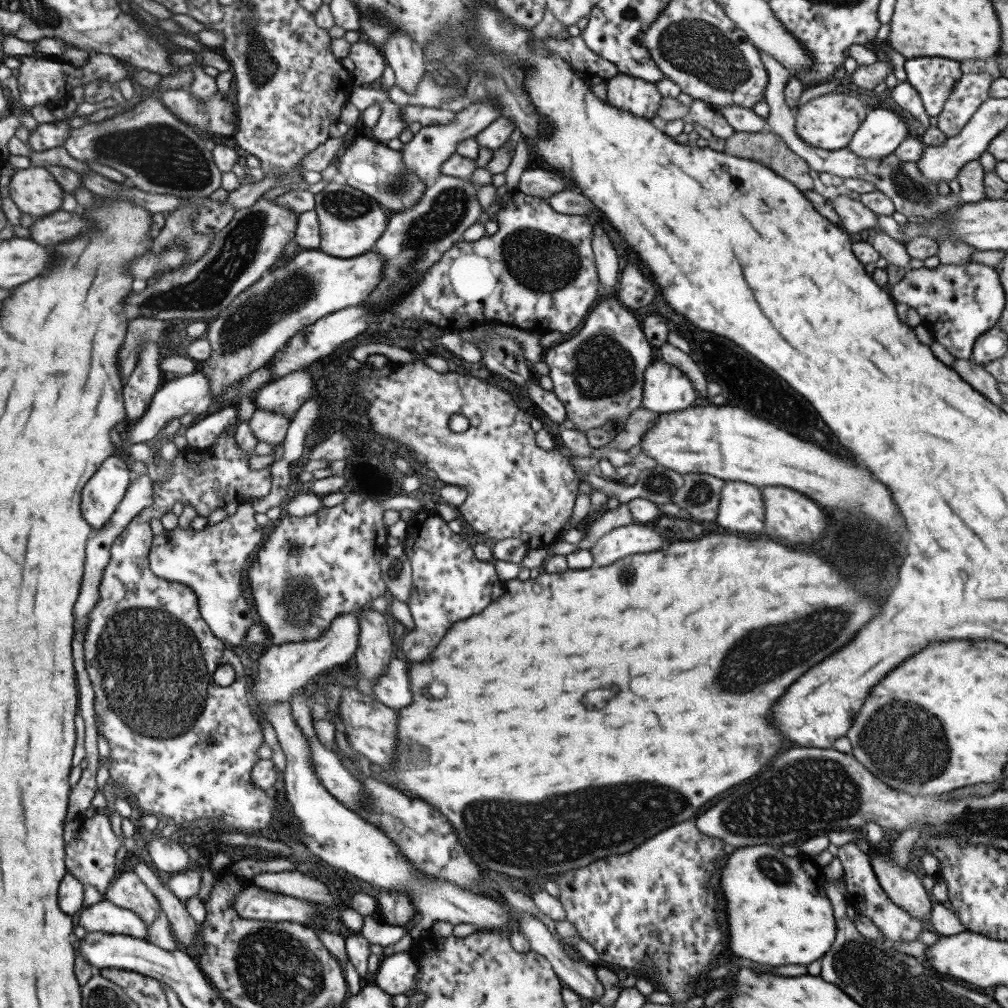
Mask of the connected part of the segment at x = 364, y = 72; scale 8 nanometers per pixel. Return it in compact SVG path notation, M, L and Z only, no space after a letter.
M366 41L355 42L351 46L349 57L355 63L352 86L368 86L382 78L387 62L374 44L368 44Z

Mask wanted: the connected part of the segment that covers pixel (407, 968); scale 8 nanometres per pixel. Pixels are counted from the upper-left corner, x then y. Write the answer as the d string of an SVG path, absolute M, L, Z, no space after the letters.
M397 952L381 957L379 969L370 981L388 994L410 995L416 988L418 971L419 964L410 952Z

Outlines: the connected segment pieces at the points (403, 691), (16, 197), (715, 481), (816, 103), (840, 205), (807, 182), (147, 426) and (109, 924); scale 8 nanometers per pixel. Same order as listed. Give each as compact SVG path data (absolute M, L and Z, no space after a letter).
M390 660L385 673L380 675L372 686L372 693L378 702L390 708L404 708L410 704L410 680L406 674L407 662Z
M42 166L16 169L9 184L10 198L22 213L46 217L62 209L63 188Z
M683 474L682 488L676 491L670 503L687 510L692 519L710 524L717 519L724 485L725 480L711 474Z
M829 93L816 97L795 111L796 135L809 146L823 151L836 151L848 147L861 122L866 119L868 106L846 94Z
M844 194L828 201L832 203L832 208L840 218L842 229L854 238L879 229L878 215L864 207L860 201Z
M772 130L732 134L726 139L723 152L760 162L782 178L788 179L801 191L810 190L814 186L808 163L796 155Z
M200 370L187 375L178 376L176 379L165 382L153 396L149 409L145 415L139 418L137 422L129 423L126 427L128 437L127 445L138 444L138 442L148 442L152 440L160 430L164 429L172 419L178 419L184 414L200 414L214 404L211 390L209 390L209 378Z
M109 899L84 906L75 917L76 925L83 926L87 932L124 934L145 939L149 927L140 915L115 905Z

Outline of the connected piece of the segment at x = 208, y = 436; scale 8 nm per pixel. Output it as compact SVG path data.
M228 403L226 407L201 419L194 425L188 425L184 436L190 448L206 449L212 446L224 429L238 418L238 409L235 403Z

